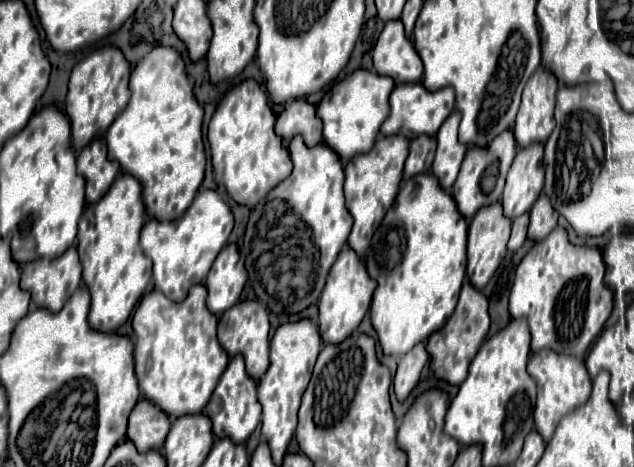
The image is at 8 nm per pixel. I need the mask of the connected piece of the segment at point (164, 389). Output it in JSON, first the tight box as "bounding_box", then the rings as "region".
{"bounding_box":[132,285,230,419],"region":[[[194,285],[180,303],[170,301],[160,291],[148,293],[138,303],[132,329],[136,333],[134,359],[140,393],[172,419],[202,413],[230,361],[216,339],[216,325],[218,317],[206,309],[204,285]]]}

